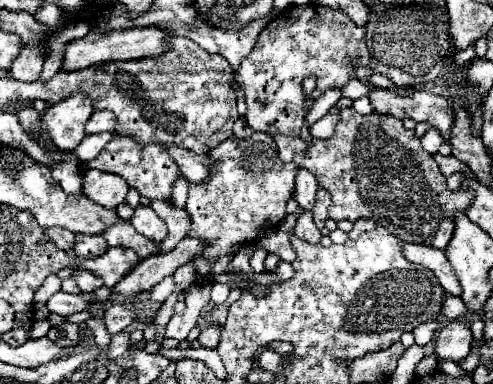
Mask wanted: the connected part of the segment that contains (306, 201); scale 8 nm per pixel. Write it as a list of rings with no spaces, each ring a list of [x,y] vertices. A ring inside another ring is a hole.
[[[300,168],[298,170],[298,176],[296,176],[294,198],[296,198],[296,202],[304,210],[312,210],[314,208],[314,204],[316,204],[316,190],[318,190],[316,178],[306,168]]]

